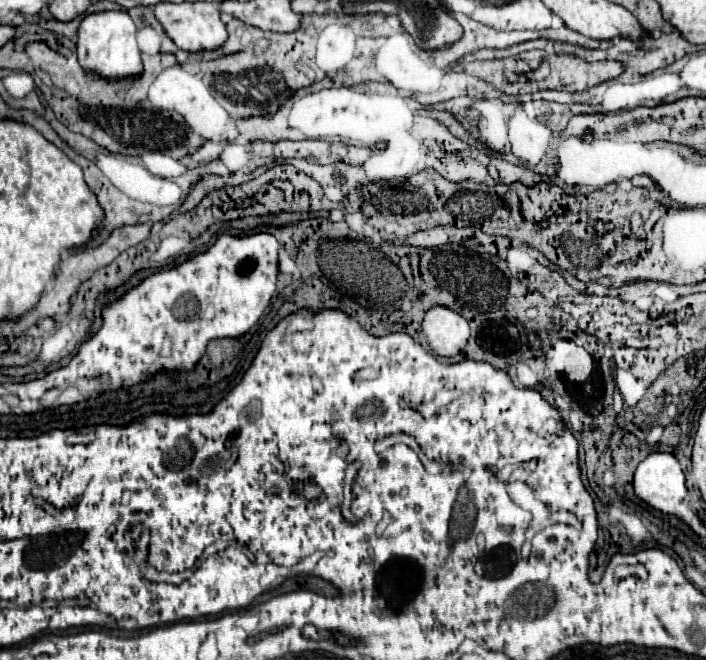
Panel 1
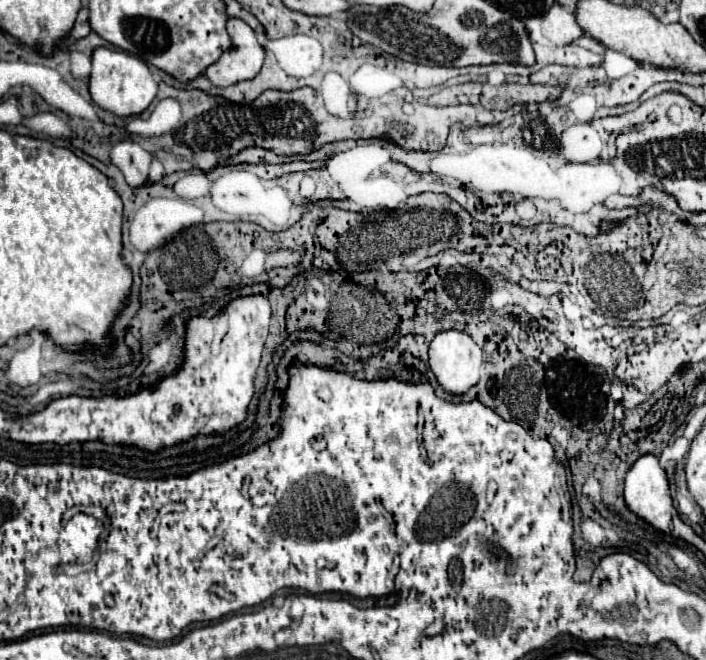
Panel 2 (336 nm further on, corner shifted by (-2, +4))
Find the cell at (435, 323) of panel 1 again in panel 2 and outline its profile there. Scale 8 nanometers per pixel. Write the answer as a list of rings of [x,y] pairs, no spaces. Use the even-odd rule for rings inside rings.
[[[443,330],[437,332],[431,346],[429,346],[429,366],[437,376],[437,382],[453,394],[463,394],[467,392],[471,386],[475,386],[479,382],[479,374],[481,374],[481,366],[483,366],[483,352],[481,348],[471,340],[469,334],[461,332],[461,330]]]

